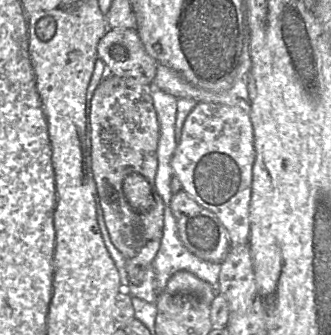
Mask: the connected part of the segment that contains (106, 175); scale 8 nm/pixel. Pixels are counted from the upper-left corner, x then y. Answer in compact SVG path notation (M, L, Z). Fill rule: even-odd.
M108 75L95 89L91 104L91 169L99 194L105 224L113 245L118 249L125 259L125 269L128 278L133 285L143 281L147 268L150 268L155 258L163 235L164 225L164 202L160 197L156 185L155 176L157 172L157 146L159 140L159 123L157 113L152 101L152 83L142 84L131 77ZM131 174L142 175L150 184L154 197L154 206L147 213L138 213L129 204L123 192L123 182Z

